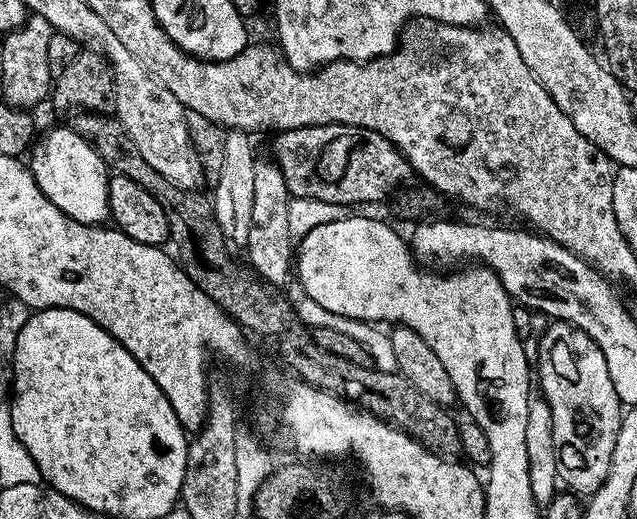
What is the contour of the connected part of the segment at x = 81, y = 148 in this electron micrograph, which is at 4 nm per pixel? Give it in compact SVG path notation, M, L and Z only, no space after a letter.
M69 128L51 131L32 149L29 169L43 194L57 209L80 224L104 223L109 217L109 169L96 147Z

